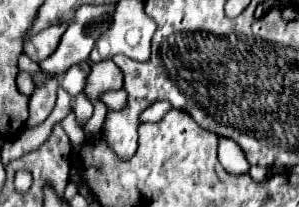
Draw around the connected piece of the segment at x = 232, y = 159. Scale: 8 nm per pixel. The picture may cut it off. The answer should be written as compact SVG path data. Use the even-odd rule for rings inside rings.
M219 138L219 162L227 172L233 172L235 176L239 174L249 174L249 162L243 156L243 150L227 138Z

